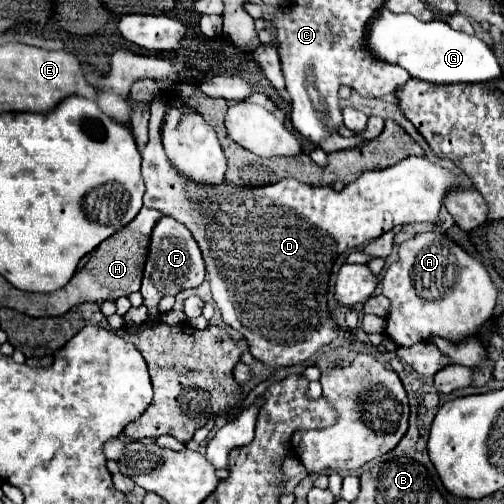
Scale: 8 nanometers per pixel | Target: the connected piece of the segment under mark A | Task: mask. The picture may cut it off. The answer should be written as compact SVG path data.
M424 232L416 234L414 238L402 242L398 246L398 260L390 262L386 274L382 278L382 294L390 300L390 312L386 316L384 336L396 342L398 346L412 346L416 342L426 342L430 338L446 338L450 342L460 342L466 336L472 336L480 330L484 322L490 320L492 310L496 306L496 288L486 272L486 268L458 248L442 232Z

